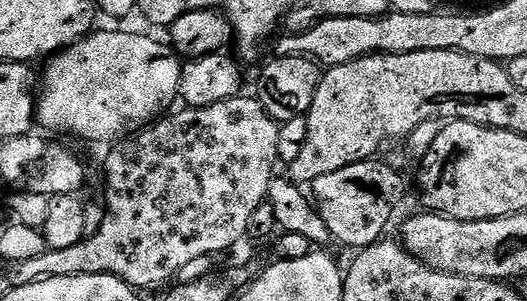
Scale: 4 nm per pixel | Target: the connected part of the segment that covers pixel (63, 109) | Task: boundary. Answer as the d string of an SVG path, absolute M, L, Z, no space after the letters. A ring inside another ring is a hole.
M101 30L89 34L86 38L74 43L73 46L66 47L50 57L44 63L45 66L45 91L40 91L39 101L35 106L35 118L38 123L41 122L49 130L58 130L61 134L74 134L77 138L86 138L89 142L105 142L104 144L113 144L122 138L127 138L131 134L136 134L138 130L145 129L146 126L157 121L170 109L169 105L178 101L181 92L181 67L182 59L164 41L156 42L153 38L148 38L145 34L132 34L129 30Z

